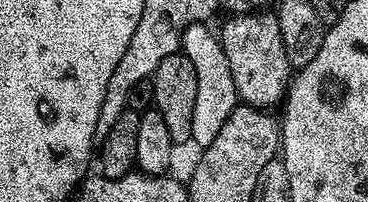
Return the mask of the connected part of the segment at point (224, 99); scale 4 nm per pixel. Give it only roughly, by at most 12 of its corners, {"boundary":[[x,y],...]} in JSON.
{"boundary":[[206,23],[180,38],[196,69],[191,142],[202,148],[239,104],[228,56]]}

